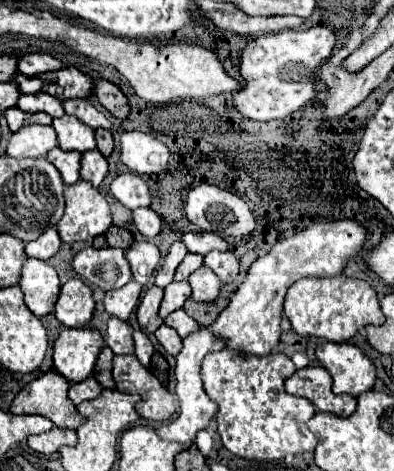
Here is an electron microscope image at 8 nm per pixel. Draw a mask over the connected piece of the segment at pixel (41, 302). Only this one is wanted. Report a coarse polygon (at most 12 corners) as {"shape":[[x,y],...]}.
{"shape":[[40,259],[22,267],[20,287],[36,315],[54,309],[58,273]]}

